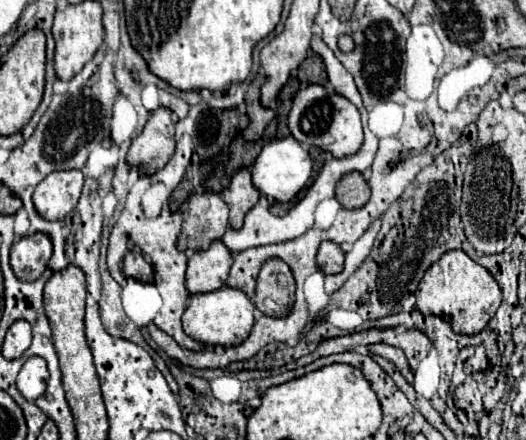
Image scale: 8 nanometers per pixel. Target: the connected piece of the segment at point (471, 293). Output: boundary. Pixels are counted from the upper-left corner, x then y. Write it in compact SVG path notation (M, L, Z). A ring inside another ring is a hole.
M464 251L444 253L422 277L416 291L416 309L422 315L450 317L450 327L458 335L476 335L494 317L502 303L502 293L494 277L474 263Z

